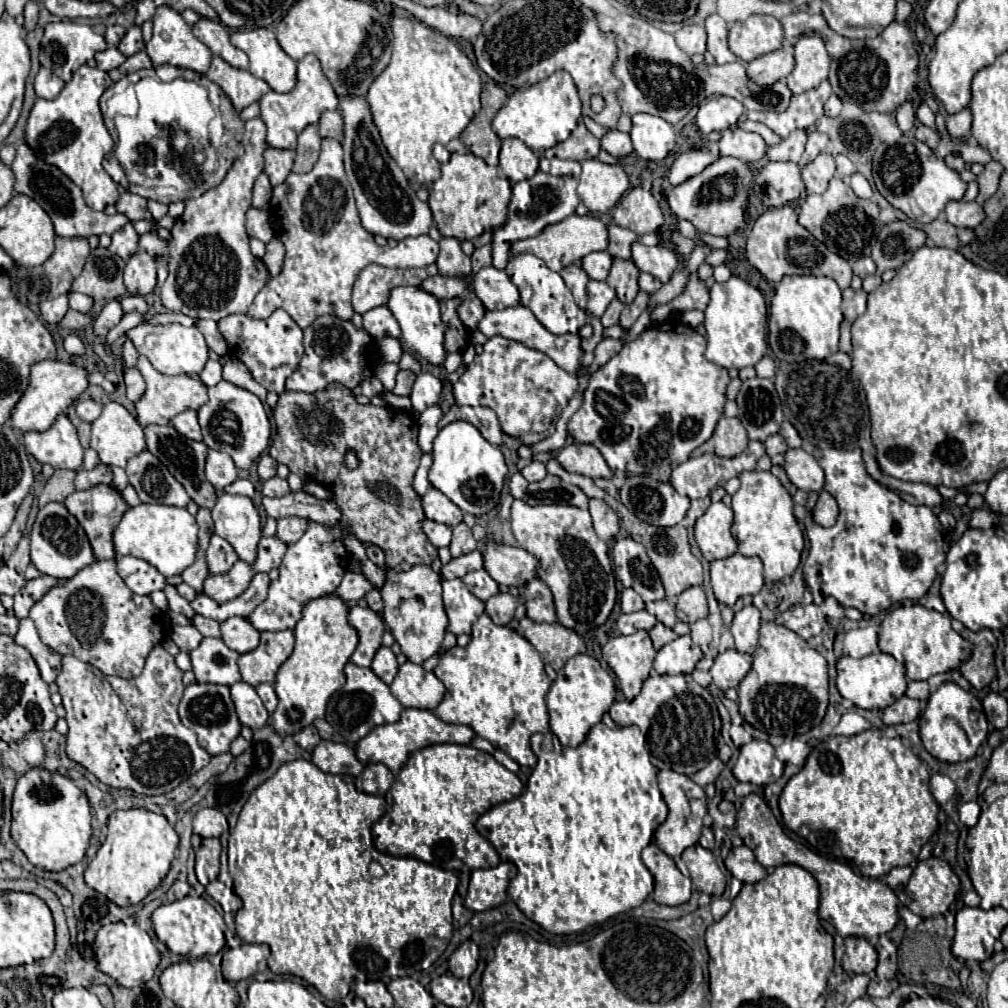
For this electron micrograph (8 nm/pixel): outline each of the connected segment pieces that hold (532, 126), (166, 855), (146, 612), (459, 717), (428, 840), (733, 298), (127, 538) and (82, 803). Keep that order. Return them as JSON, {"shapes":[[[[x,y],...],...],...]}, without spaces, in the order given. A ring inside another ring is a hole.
{"shapes":[[[[556,70],[546,80],[540,80],[528,88],[516,90],[508,102],[500,108],[492,122],[492,130],[504,138],[520,138],[534,152],[544,152],[558,142],[566,140],[580,120],[580,98],[574,80],[566,70]]],[[[144,808],[116,810],[108,818],[108,836],[96,856],[90,860],[84,878],[90,888],[104,894],[118,906],[132,906],[144,900],[168,874],[178,848],[178,834],[166,816]]],[[[96,560],[82,568],[74,578],[66,580],[62,586],[52,586],[48,592],[32,606],[30,618],[34,620],[42,642],[60,654],[70,654],[82,662],[90,662],[102,674],[114,676],[138,676],[146,664],[148,654],[154,646],[162,644],[170,632],[170,622],[162,610],[152,604],[150,596],[134,594],[116,570],[116,560]]],[[[482,614],[474,626],[470,644],[448,650],[434,674],[446,686],[446,696],[434,714],[452,724],[470,726],[476,736],[504,750],[520,766],[534,768],[536,756],[530,750],[530,736],[548,732],[546,694],[550,678],[544,672],[544,662],[526,638],[508,626],[496,626],[488,614]]],[[[432,744],[418,752],[412,752],[400,774],[396,776],[390,794],[392,808],[372,826],[374,846],[390,856],[410,856],[424,860],[432,866],[440,866],[444,870],[452,870],[458,874],[470,874],[478,868],[494,868],[500,864],[500,858],[494,846],[478,834],[474,828],[476,820],[492,806],[514,800],[522,792],[520,778],[506,770],[502,764],[494,760],[492,754],[476,750],[468,744]]],[[[730,276],[726,282],[714,282],[710,288],[710,304],[704,310],[706,320],[706,358],[724,368],[746,368],[754,366],[768,350],[766,326],[768,326],[768,308],[764,296],[758,288],[750,286],[738,276]]],[[[140,504],[124,512],[118,528],[114,530],[112,542],[118,556],[136,556],[148,560],[164,576],[176,576],[182,574],[194,562],[196,532],[198,524],[194,516],[188,514],[186,508],[176,508],[176,506],[156,508],[156,504]]],[[[34,768],[20,776],[16,790],[14,790],[14,802],[12,802],[12,838],[18,844],[18,848],[28,856],[28,860],[44,870],[64,870],[76,862],[80,862],[86,854],[86,848],[90,844],[92,826],[90,826],[90,804],[86,794],[66,776],[54,776],[46,770]]]]}

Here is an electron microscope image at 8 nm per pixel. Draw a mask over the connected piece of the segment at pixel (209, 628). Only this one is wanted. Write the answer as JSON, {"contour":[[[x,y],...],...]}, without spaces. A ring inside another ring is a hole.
{"contour":[[[198,614],[194,618],[194,626],[200,630],[202,636],[220,636],[220,624],[212,618],[204,618]]]}

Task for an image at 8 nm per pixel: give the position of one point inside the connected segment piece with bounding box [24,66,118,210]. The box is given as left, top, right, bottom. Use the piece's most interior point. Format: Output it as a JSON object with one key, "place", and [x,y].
{"place":[68,132]}

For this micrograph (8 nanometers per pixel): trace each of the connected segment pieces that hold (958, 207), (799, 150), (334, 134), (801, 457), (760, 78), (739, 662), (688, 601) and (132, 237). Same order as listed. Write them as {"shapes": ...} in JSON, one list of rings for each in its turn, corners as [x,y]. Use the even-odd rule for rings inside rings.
{"shapes":[[[[950,202],[946,206],[946,218],[956,228],[976,228],[984,220],[984,208],[976,202]]],[[[794,130],[788,138],[784,138],[778,146],[768,150],[770,160],[790,160],[800,162],[806,146],[806,130]]],[[[326,110],[320,116],[320,136],[322,138],[342,140],[342,130],[344,130],[344,122],[342,122],[342,114],[338,110]]],[[[790,448],[786,454],[784,470],[794,486],[804,492],[820,492],[824,484],[824,472],[816,458],[802,448]]],[[[774,50],[752,62],[748,62],[748,78],[760,86],[770,86],[784,80],[794,70],[794,54],[790,50]]],[[[726,650],[716,656],[710,674],[720,690],[728,690],[740,684],[740,680],[750,672],[750,666],[752,658],[748,654],[740,654],[738,650]]],[[[692,586],[676,598],[676,616],[686,624],[694,624],[696,620],[708,616],[706,594],[700,586]]],[[[128,222],[124,228],[120,228],[118,232],[112,234],[112,244],[108,246],[108,250],[116,256],[120,256],[124,262],[138,252],[138,234],[132,226],[132,222]]]]}

